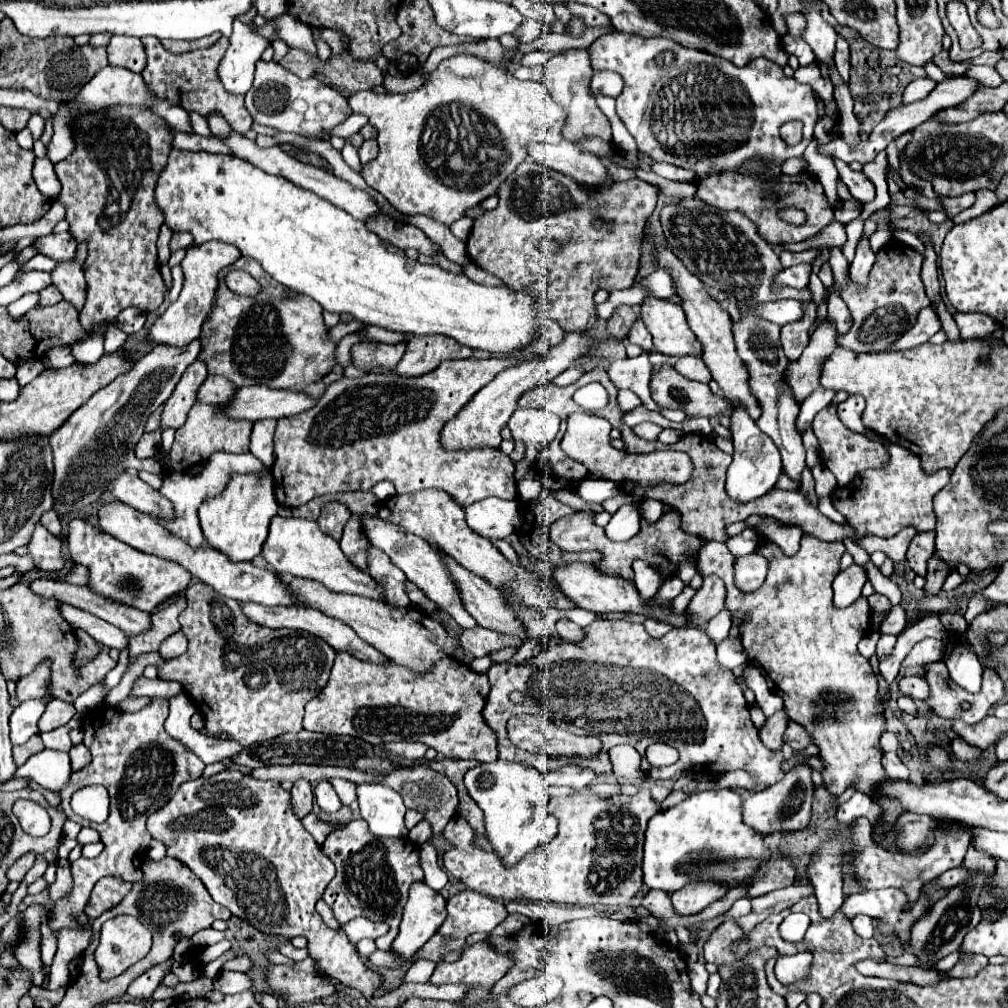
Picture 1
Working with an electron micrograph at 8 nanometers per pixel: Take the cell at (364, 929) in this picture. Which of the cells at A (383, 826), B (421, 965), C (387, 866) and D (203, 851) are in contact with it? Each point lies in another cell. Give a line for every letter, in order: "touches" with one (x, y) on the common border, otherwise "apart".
A: apart
B: apart
C: touches (372, 921)
D: touches (346, 936)

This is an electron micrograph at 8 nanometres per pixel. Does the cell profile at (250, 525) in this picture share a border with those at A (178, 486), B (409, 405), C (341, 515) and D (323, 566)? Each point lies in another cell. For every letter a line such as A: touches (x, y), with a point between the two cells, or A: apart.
A: touches (219, 493)
B: touches (274, 487)
C: apart
D: touches (268, 532)

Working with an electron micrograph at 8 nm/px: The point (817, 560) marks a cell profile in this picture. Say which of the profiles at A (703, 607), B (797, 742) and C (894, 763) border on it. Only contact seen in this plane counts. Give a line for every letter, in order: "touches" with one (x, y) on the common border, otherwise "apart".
A: touches (723, 582)
B: touches (804, 727)
C: touches (885, 771)

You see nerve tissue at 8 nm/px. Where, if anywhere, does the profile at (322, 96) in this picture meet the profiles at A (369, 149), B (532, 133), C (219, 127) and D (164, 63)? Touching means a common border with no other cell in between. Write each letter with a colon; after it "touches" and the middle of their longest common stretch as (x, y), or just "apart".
A: apart
B: touches (349, 105)
C: apart
D: touches (248, 110)

